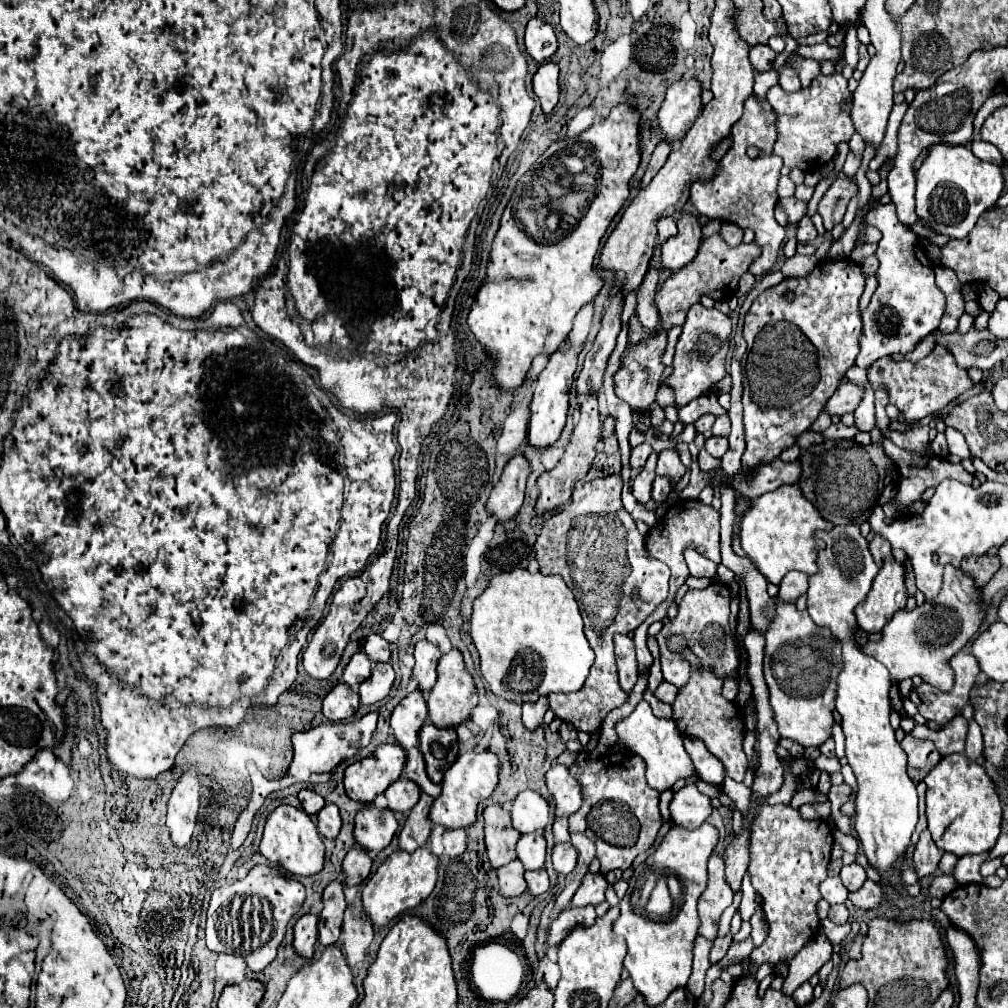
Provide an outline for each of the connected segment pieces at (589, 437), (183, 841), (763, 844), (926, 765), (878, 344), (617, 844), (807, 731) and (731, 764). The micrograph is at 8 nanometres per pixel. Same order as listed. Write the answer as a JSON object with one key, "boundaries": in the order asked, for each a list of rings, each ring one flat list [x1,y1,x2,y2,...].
{"boundaries":[[[595,393,595,395,591,395,583,401,583,405,579,409,579,421,574,427,569,445,565,447,565,455,561,457,557,467,551,469,551,471,545,471,537,479,537,485,539,485,539,497,537,497,537,503,535,503,537,515,551,513,571,499,575,483,579,479,583,479,592,466,596,455,596,445,599,441,599,433,601,433,601,413,599,413,599,407,597,407,597,393]],[[189,769,175,785,169,799,167,827,173,845,177,847,187,845,187,839,191,839,191,829,195,827,197,811,199,811,199,779,197,773]],[[759,801,759,813,755,813,751,821,749,873,757,893,763,897,761,907,771,929,763,945,749,955,751,975,755,975,763,963,791,963,799,949,819,931,819,917,815,907,821,899,819,883,827,877,831,847,833,835,827,821,805,821,791,805,769,805]],[[905,735,905,739,901,741,901,747,907,751,907,757,909,757,909,765,907,765,907,773,911,777,911,781,917,785,917,791,919,791,919,823,917,823,917,829,913,833,913,845,917,843,919,839,919,833,927,829,927,817,925,817,925,771,923,769,933,769,941,755,939,751,935,749,935,745,931,745,931,741,923,741,923,739,917,739,913,735]],[[877,205,867,213,867,223,877,227,883,233,883,239,877,247,877,259,879,269,875,273,877,277,877,289,871,297,869,307,861,313,863,321,863,333,859,339,861,351,857,355,855,365,861,369,869,369,871,363,885,355,907,355,911,353,923,337,939,329,941,317,945,313,945,297,941,289,935,285,933,265,927,259,925,251,919,249,917,235,911,233,907,227,901,225,895,213,895,205]],[[607,753,593,763,575,763,569,767,583,793,583,807,569,817,569,831,583,833,597,847,601,873,629,869,637,855,645,853,663,825,659,811,659,791,651,789,645,779,645,761,639,755]],[[777,601,777,615,765,635,765,681,769,687,769,701,775,713,775,723,781,737,799,743,801,747,819,747,831,737,833,709,835,709,835,677,841,669,841,647,835,643,827,629,819,629,807,611,797,611,793,603]],[[695,671,689,683,679,689,679,695,673,703,673,721,683,735,701,739,707,745,707,749,725,765,725,769,735,781,743,781,749,767,747,755,743,753,743,745,741,745,745,737,745,723,741,713,737,713,735,703,727,701,721,695,721,687,723,681,715,677,711,671,705,673]]]}

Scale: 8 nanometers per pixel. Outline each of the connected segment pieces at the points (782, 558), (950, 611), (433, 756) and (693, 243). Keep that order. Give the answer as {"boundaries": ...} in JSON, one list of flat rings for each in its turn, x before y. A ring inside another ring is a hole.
{"boundaries":[[[781,485,779,489,761,495,751,503,751,509,743,513,739,521,741,547,753,561,759,573,767,577,769,583,779,585,781,579,797,569,807,575,813,575,817,567,817,543,813,533,817,529,831,529,833,525,825,521,817,509,807,501,797,485]],[[947,565,943,575,943,589,937,595,937,601,925,601,923,607,915,607,913,611,897,611,883,627,883,639,879,643,865,643,863,651,881,661,891,671,893,681,921,675,923,681,949,691,953,685,953,673,947,661,977,633,983,617,985,613,979,613,979,595,973,579,963,575,961,569],[959,593,971,593,971,603,963,603]],[[425,725,419,733,419,749,425,757,429,779,433,783,441,783,443,773,457,759,457,735,455,735,455,731]],[[677,215,679,233,661,245,661,265,667,271,679,271,689,265,701,243,701,227,693,215]]]}

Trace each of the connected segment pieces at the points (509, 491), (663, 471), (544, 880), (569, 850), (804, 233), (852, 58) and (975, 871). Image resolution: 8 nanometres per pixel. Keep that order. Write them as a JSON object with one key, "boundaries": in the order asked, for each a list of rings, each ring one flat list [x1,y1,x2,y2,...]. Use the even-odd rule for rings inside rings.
{"boundaries":[[[515,455,507,463,499,483,493,487,485,505,487,513,495,515,499,523,505,523,517,515,519,507,523,505,527,477,529,477,527,461,523,459,523,455]],[[667,449,667,451,661,451,659,453,659,459,657,459,657,475,667,475,667,477,671,477,671,481,673,481,673,485,685,475,685,465,681,463,681,459,679,459,679,455,677,455,677,451,671,451,671,449]],[[545,869,525,871,525,881,527,881,527,891,531,895,541,895,549,889,549,877,547,877]],[[557,843,553,847,551,861,553,861,553,867,555,867,557,873,569,875,575,869,575,863,577,863,577,851,571,843]],[[805,215,805,217,799,221,799,225,797,225,797,241,799,241,799,243,809,243,809,241,813,241,815,237,817,237,817,229,815,229,811,217]],[[849,29,847,37,845,37,845,55,843,55,843,59,851,67,857,65,857,45,859,45,859,41,857,41,857,29]],[[983,853,983,855,967,855,967,857,961,857,957,867,955,867,955,879,961,883,961,885,967,885,967,883,981,883,981,875,979,875,979,867,983,861,989,859,989,853]]]}

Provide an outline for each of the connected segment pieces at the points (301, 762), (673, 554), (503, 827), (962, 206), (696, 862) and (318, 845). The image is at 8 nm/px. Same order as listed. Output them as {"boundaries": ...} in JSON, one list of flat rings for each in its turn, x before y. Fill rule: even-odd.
{"boundaries":[[[367,713,363,715,361,719,357,721,341,721,341,723,327,723,327,725,319,725,315,729,309,729,309,731,303,731,303,733,293,733,293,761,287,769,287,773,275,781,271,779,265,779,263,775,255,773,253,775,253,793,251,793,251,799,249,799,249,805,245,807,245,811,239,815,237,823,235,823,235,829,233,829,233,835,231,835,231,847,237,849,241,847,241,843,247,839,247,833,251,829,251,823,253,823,253,817,257,813,257,809,263,805,265,797,277,789,285,789,293,783,299,783,299,781,305,781,305,783,313,783,309,781,313,775,319,775,319,773,331,773,341,761,347,761,351,759,361,747,367,747,369,741,371,741,371,735,375,731,375,725,377,725,377,713]],[[679,499,677,503,673,503,667,513,651,527,649,535,645,537,645,547,649,549,651,557,663,561,669,569,671,569,671,581,669,581,669,597,667,601,663,601,655,613,651,613,635,631,633,631,633,641,635,641,635,649,637,649,637,661,639,661,639,671,643,667,649,667,653,663,653,657,647,649,647,629,651,623,655,621,663,621,667,617,667,609,669,605,675,601,675,595,677,595,677,589,685,583,687,579,687,567,685,567,685,559,683,559,683,551,687,547,699,551,703,557,719,563,721,561,721,555,719,555,719,511,715,511,713,507,709,505,703,505,701,501,697,499]],[[487,805,483,811,485,817,485,845,487,855,493,869,499,869,513,859,515,855,515,843,521,837,519,831,513,829,509,813,501,805]],[[931,145,927,157,917,169,917,217,931,229,943,229,943,235,963,239,975,227,979,217,991,209,1003,191,1001,167,977,159,965,145]],[[709,823,689,831,683,827,673,825,667,835,663,837,661,845,649,855,629,879,629,889,619,903,619,917,613,923,613,931,621,935,627,943,627,957,623,961,625,969,629,971,633,985,639,993,643,993,647,1005,659,1005,667,999,667,995,677,989,685,987,691,975,691,961,693,961,693,941,697,937,699,917,697,917,697,899,701,897,707,885,707,859,717,845,717,829],[673,875,681,887,681,899,675,899,673,909,667,917,647,915,645,905,649,901,653,881,667,879]],[[279,805,267,817,259,851,271,863,281,865,289,873,295,873,295,875,315,875,315,873,319,873,323,869,323,855,325,855,323,841,321,841,319,833,317,833,315,823,311,821,311,817,299,807]]]}

